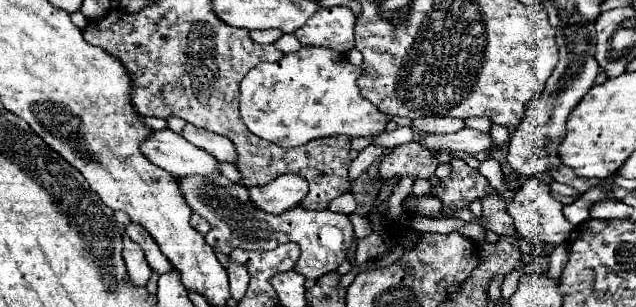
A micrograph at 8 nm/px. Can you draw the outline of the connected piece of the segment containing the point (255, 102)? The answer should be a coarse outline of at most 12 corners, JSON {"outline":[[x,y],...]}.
{"outline":[[330,49],[260,63],[240,83],[250,133],[284,149],[368,137],[388,117]]}

